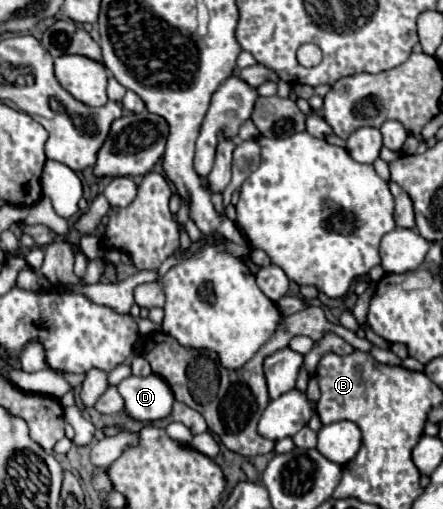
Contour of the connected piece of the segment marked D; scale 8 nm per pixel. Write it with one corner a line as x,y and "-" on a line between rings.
157,374
129,376
117,384
125,400
125,412
141,422
153,422
171,414
175,402
171,388

